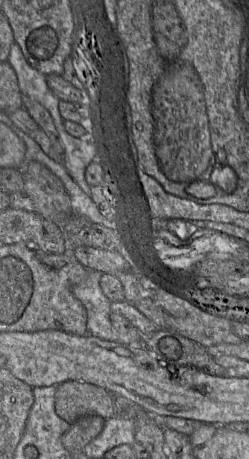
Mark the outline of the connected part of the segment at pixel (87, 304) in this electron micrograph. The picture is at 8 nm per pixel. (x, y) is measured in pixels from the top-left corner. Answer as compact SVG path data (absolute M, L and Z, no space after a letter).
M89 271L87 277L72 288L73 295L87 311L87 331L94 337L118 342L118 335L110 320L111 303L100 287L103 273Z

